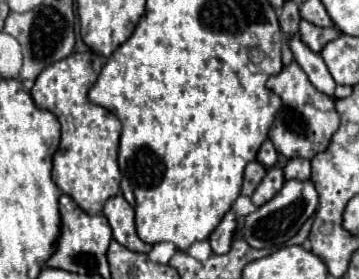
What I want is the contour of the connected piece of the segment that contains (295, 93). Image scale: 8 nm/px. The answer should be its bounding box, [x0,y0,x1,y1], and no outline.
[268,61,340,159]

